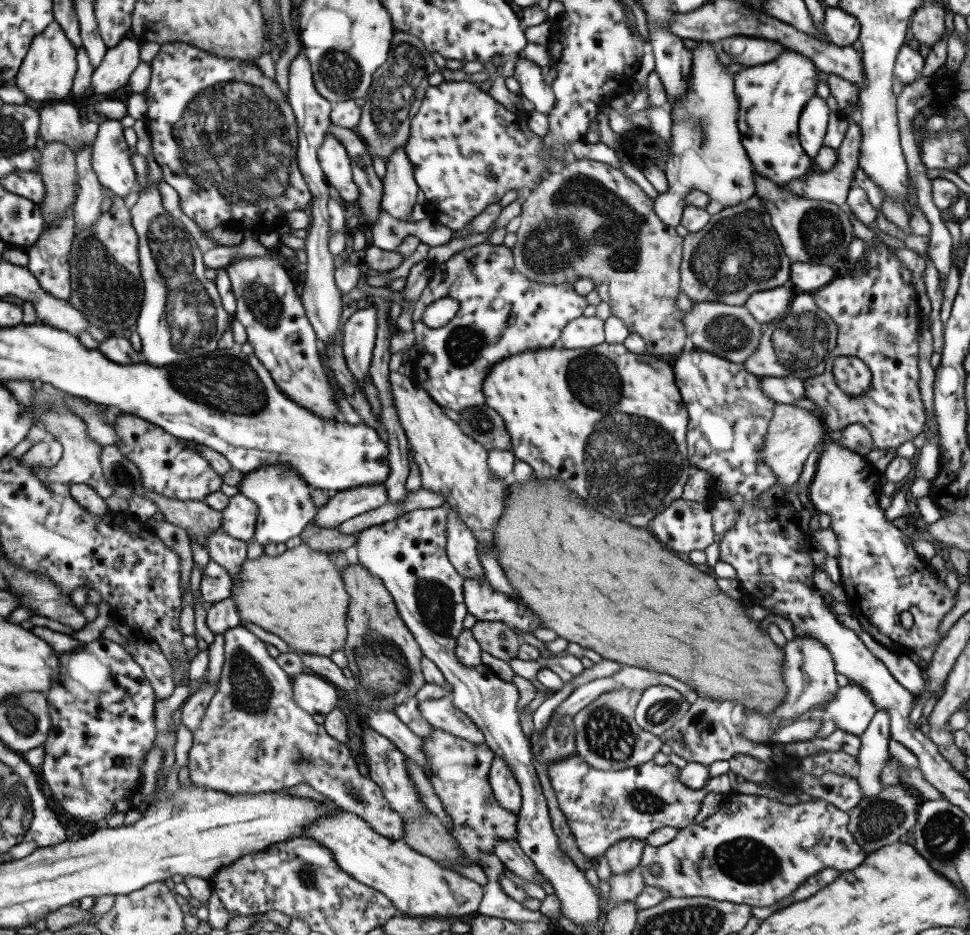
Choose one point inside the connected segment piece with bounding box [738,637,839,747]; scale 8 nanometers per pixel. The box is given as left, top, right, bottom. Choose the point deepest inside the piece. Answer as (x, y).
(809, 669)

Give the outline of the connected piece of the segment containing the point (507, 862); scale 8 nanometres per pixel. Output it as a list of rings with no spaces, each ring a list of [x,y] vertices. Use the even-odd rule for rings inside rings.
[[[516,839],[498,841],[493,849],[506,869],[516,876],[524,878],[524,880],[536,883],[536,875],[539,872],[532,859],[521,849]]]

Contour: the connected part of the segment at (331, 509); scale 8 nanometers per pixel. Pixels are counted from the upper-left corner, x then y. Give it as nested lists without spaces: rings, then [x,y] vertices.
[[[384,484],[337,491],[332,493],[330,500],[317,511],[314,520],[319,527],[337,529],[342,522],[386,504],[387,494]]]

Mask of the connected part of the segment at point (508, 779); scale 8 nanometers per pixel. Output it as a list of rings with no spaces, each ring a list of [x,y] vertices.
[[[496,757],[488,773],[491,789],[499,805],[514,815],[521,809],[521,788],[510,767]]]

